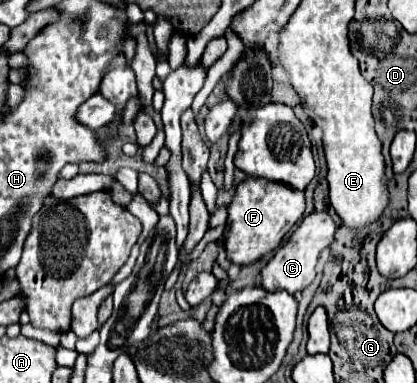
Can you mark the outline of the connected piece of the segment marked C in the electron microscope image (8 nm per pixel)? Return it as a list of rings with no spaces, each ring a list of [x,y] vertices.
[[[325,210],[309,214],[301,222],[301,226],[291,234],[289,242],[283,248],[279,248],[275,256],[267,262],[267,266],[261,270],[261,286],[269,292],[287,290],[289,294],[305,290],[315,280],[315,274],[317,274],[315,266],[317,266],[319,254],[323,248],[327,248],[333,242],[333,234],[335,234],[335,222]]]

